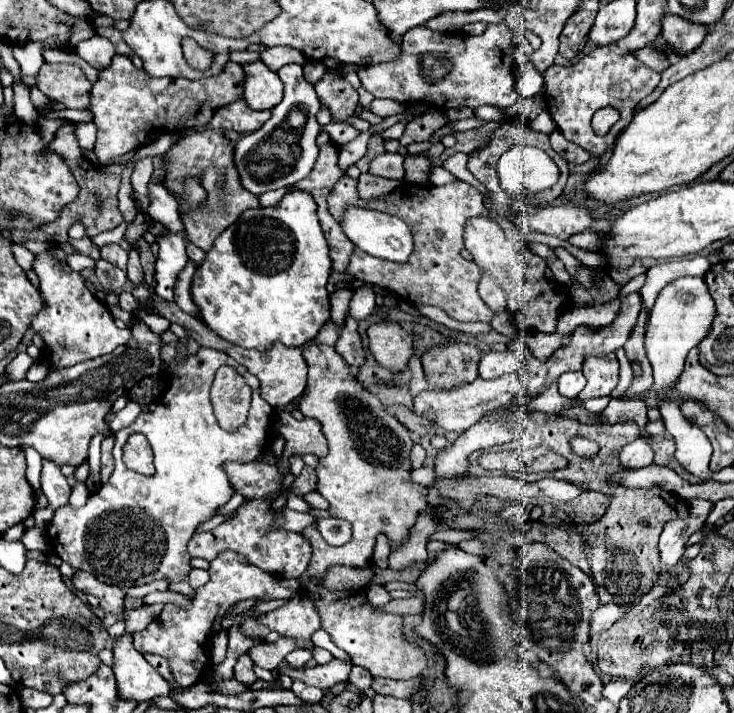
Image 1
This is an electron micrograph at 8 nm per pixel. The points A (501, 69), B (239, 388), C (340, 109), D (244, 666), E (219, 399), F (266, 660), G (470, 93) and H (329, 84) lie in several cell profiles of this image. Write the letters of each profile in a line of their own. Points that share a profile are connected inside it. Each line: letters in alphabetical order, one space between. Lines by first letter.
A G
B E
C H
D
F

